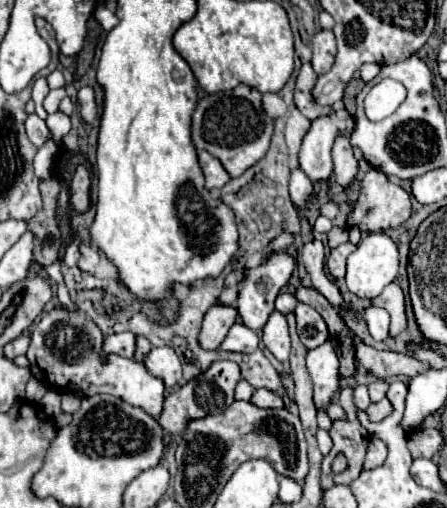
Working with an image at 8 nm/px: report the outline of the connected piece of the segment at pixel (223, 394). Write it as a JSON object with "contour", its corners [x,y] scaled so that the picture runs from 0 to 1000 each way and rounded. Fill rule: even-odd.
{"contour":[[[510,709],[479,713],[456,736],[447,736],[443,744],[434,744],[430,752],[407,760],[403,768],[371,780],[367,807],[353,819],[353,835],[367,843],[367,850],[376,850],[385,858],[407,858],[416,831],[438,827],[438,823],[456,823],[465,815],[501,811],[523,791],[523,764],[528,764],[532,748],[537,748],[537,724],[528,713],[510,713]]]}

